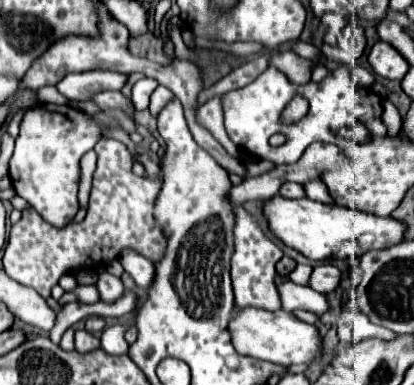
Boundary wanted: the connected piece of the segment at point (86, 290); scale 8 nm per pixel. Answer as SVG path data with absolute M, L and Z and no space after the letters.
M78 285L77 288L70 292L65 292L59 299L60 305L70 302L80 301L86 304L92 304L99 301L98 290L95 285Z

